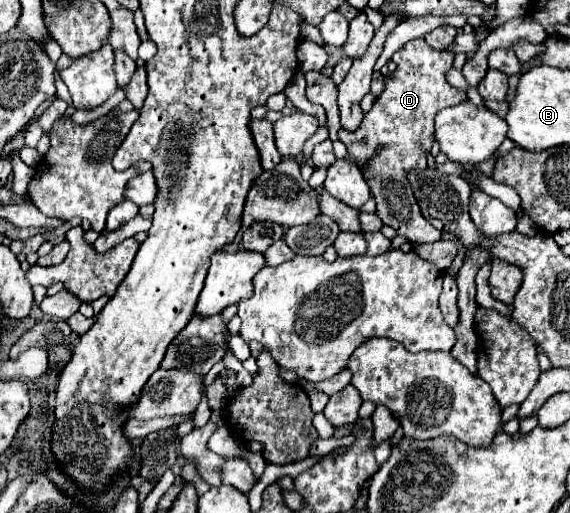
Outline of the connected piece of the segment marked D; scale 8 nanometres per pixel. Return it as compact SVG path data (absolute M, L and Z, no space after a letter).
M419 38L407 42L395 54L407 54L407 60L397 62L395 74L385 80L385 90L363 116L359 128L353 132L339 128L339 140L347 146L349 156L359 162L371 196L377 202L377 216L387 226L395 228L397 234L407 236L411 244L429 244L441 240L441 232L423 218L407 174L411 170L421 172L427 168L427 154L435 142L435 114L443 108L465 102L467 94L447 82L447 72L453 68L453 52L433 50L423 38Z

